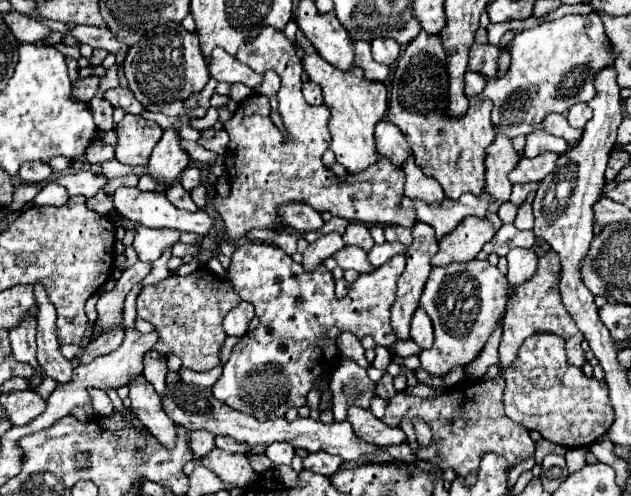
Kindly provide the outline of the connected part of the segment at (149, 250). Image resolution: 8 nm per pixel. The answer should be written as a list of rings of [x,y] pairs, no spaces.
[[[112,214],[110,216],[110,222],[114,226],[122,226],[126,230],[134,230],[134,242],[132,242],[132,248],[136,250],[138,254],[138,260],[142,262],[154,262],[162,256],[162,252],[166,250],[166,246],[170,244],[176,244],[178,238],[180,238],[180,232],[178,230],[166,230],[166,228],[160,228],[160,230],[154,230],[154,228],[146,228],[138,222],[130,222],[118,214]]]

